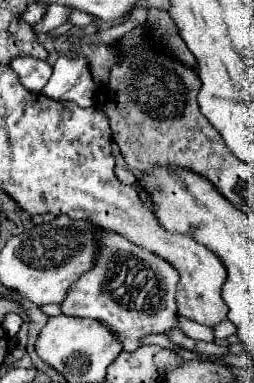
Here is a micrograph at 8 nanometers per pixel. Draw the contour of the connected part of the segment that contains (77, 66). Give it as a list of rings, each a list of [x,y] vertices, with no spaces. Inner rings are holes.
[[[59,56],[53,66],[53,76],[41,90],[43,96],[51,100],[71,100],[81,108],[89,108],[95,104],[95,84],[91,74],[87,72],[87,64],[83,60],[69,60],[67,56]]]

